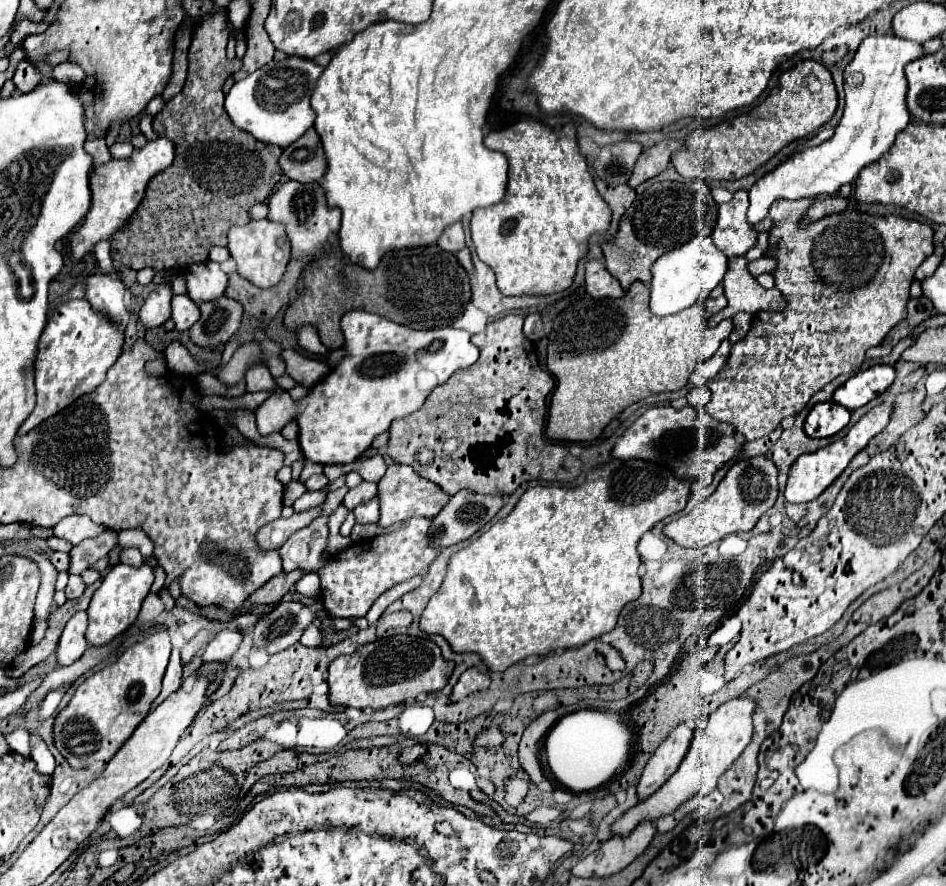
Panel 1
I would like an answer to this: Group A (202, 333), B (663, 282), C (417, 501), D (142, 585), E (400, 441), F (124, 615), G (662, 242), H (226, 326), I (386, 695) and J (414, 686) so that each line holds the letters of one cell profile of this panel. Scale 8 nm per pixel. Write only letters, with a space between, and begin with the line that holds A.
A H
B
C
D F
E
G
I J

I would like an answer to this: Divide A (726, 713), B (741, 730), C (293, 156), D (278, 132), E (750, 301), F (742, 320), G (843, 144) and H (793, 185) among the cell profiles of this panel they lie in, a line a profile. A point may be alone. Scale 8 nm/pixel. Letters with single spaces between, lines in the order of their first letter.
A B
C
D
E
F
G H

